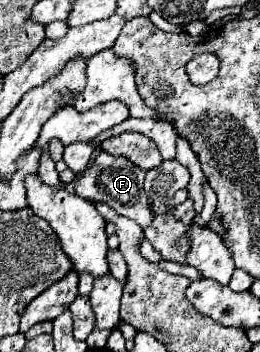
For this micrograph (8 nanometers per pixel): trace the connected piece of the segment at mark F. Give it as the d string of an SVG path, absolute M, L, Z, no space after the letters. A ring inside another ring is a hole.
M100 151L100 155L94 159L90 169L84 169L82 173L76 173L76 193L84 199L96 201L96 203L106 203L112 209L116 209L120 215L134 219L140 227L146 227L152 221L152 213L148 207L148 195L144 191L144 177L146 171L136 167L124 157L114 157L108 155L106 151Z

